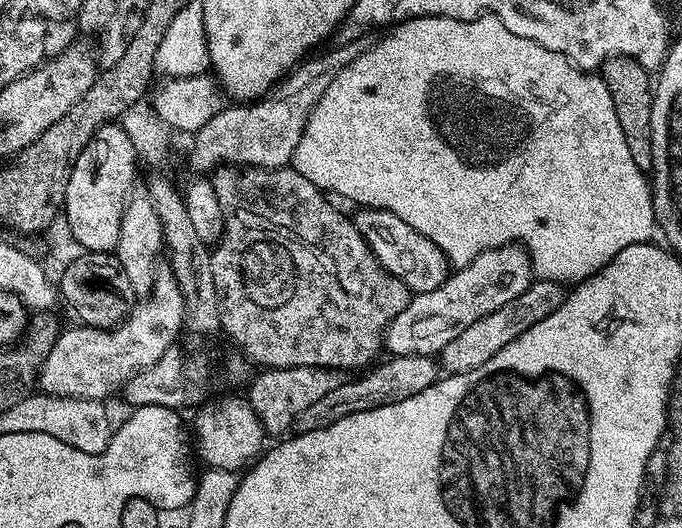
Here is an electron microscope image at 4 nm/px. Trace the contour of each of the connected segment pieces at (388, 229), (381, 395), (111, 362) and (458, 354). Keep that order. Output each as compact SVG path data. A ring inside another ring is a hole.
M361 207L357 212L360 213L354 216L354 223L362 234L362 238L370 246L370 250L376 255L380 265L391 276L405 284L409 293L438 290L438 286L447 282L450 265L446 254L437 244L430 242L426 234L418 234L414 226L402 222L402 218L381 208Z
M392 356L385 364L374 369L365 380L354 380L350 384L341 382L338 390L330 390L330 394L326 394L326 398L318 398L318 402L314 402L314 406L302 410L302 414L296 416L295 431L301 433L322 430L326 426L338 422L338 418L346 418L350 414L358 414L362 410L374 410L378 406L414 398L414 394L422 394L422 390L435 384L437 379L438 364L433 357Z
M164 266L157 271L155 285L149 298L137 301L120 324L109 330L103 330L88 325L76 324L74 328L64 329L52 341L52 349L40 366L38 388L41 393L50 396L72 396L84 400L105 401L106 396L123 389L134 373L140 372L154 364L177 341L182 324L186 322L187 301L180 284L173 275L171 267Z
M537 279L522 294L518 294L518 298L510 298L510 302L506 302L506 306L498 306L498 310L494 310L494 314L486 314L482 318L478 318L478 322L474 322L474 326L469 326L467 330L462 330L462 334L458 334L458 338L446 342L446 346L442 346L442 350L438 353L439 367L449 376L478 370L478 366L490 362L490 358L494 358L494 354L498 354L498 350L502 350L502 346L510 346L510 342L514 342L514 338L518 338L518 334L526 334L526 330L530 330L530 326L534 326L536 323L542 322L542 318L554 314L554 310L558 310L558 306L564 304L565 295L566 288L563 283Z

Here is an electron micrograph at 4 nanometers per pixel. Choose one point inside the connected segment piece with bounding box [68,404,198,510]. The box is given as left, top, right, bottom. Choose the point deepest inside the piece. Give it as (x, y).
(148, 456)

